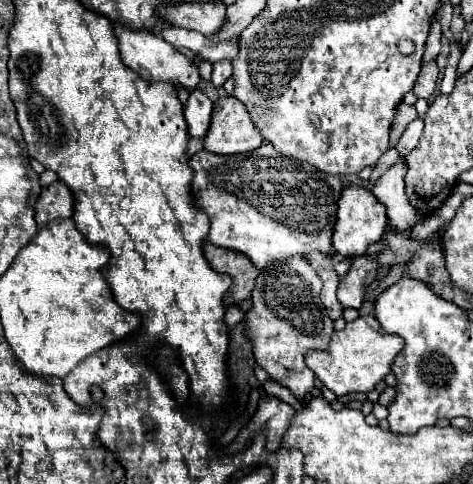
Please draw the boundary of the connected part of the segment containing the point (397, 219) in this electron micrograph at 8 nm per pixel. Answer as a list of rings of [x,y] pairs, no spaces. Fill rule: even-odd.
[[[400,157],[398,163],[392,169],[388,169],[372,189],[378,201],[386,205],[388,227],[394,233],[404,233],[416,223],[424,221],[424,217],[410,205],[404,193],[404,173],[406,173],[406,161],[404,157]]]

